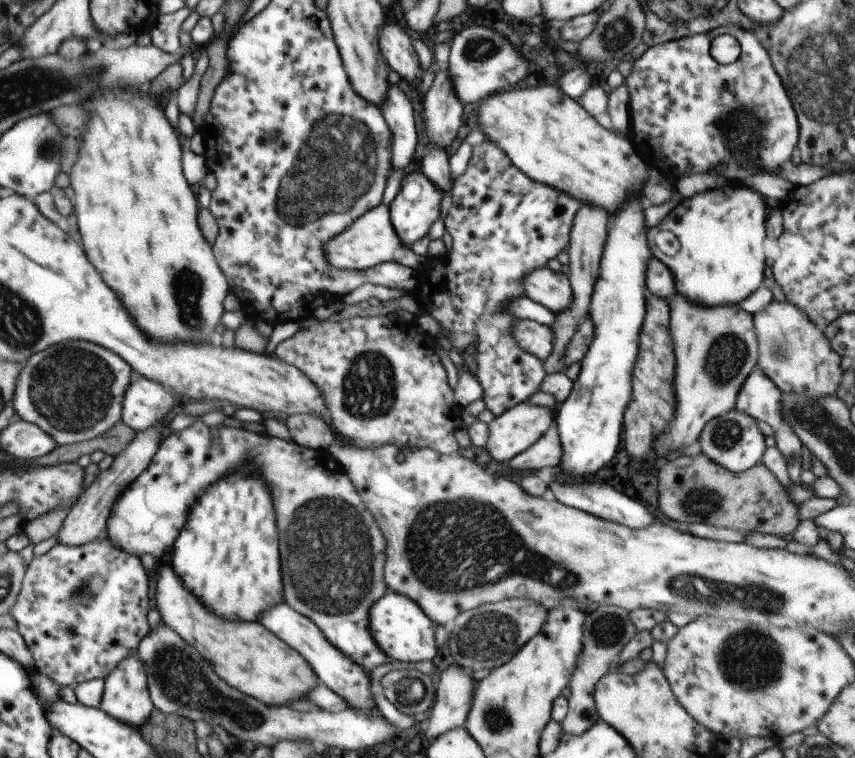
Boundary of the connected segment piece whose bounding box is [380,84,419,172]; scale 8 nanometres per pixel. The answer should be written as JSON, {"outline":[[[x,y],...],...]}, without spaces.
{"outline":[[[396,85],[389,86],[387,97],[380,106],[386,124],[392,133],[391,165],[392,169],[402,171],[414,156],[419,129],[414,125],[414,108],[404,92]]]}

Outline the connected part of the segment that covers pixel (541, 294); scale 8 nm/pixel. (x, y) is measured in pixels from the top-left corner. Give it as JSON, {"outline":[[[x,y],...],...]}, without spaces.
{"outline":[[[547,266],[536,269],[523,278],[525,296],[545,306],[554,314],[561,313],[573,301],[569,278],[561,271],[553,271]]]}

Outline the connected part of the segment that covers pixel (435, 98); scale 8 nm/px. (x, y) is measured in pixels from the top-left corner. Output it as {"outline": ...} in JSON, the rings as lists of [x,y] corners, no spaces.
{"outline":[[[446,68],[436,73],[423,100],[423,120],[430,143],[445,149],[456,138],[462,126],[464,104],[455,93],[455,88]]]}

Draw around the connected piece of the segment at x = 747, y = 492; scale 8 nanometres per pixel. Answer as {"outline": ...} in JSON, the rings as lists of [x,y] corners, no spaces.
{"outline":[[[704,453],[696,456],[684,454],[671,460],[662,462],[657,466],[658,484],[660,484],[659,506],[661,511],[672,520],[688,523],[702,523],[720,528],[733,528],[743,532],[762,532],[762,534],[775,534],[782,536],[792,534],[800,520],[798,506],[789,499],[785,487],[763,462],[741,473],[729,471],[716,461],[708,458]]]}

